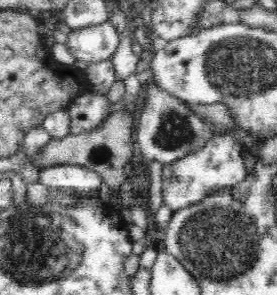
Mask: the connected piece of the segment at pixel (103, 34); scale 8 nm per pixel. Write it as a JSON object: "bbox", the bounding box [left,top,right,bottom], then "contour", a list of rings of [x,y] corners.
{"bbox":[65,20,121,62],"contour":[[[109,20],[72,30],[65,46],[85,62],[107,60],[113,56],[121,41],[117,29]]]}

